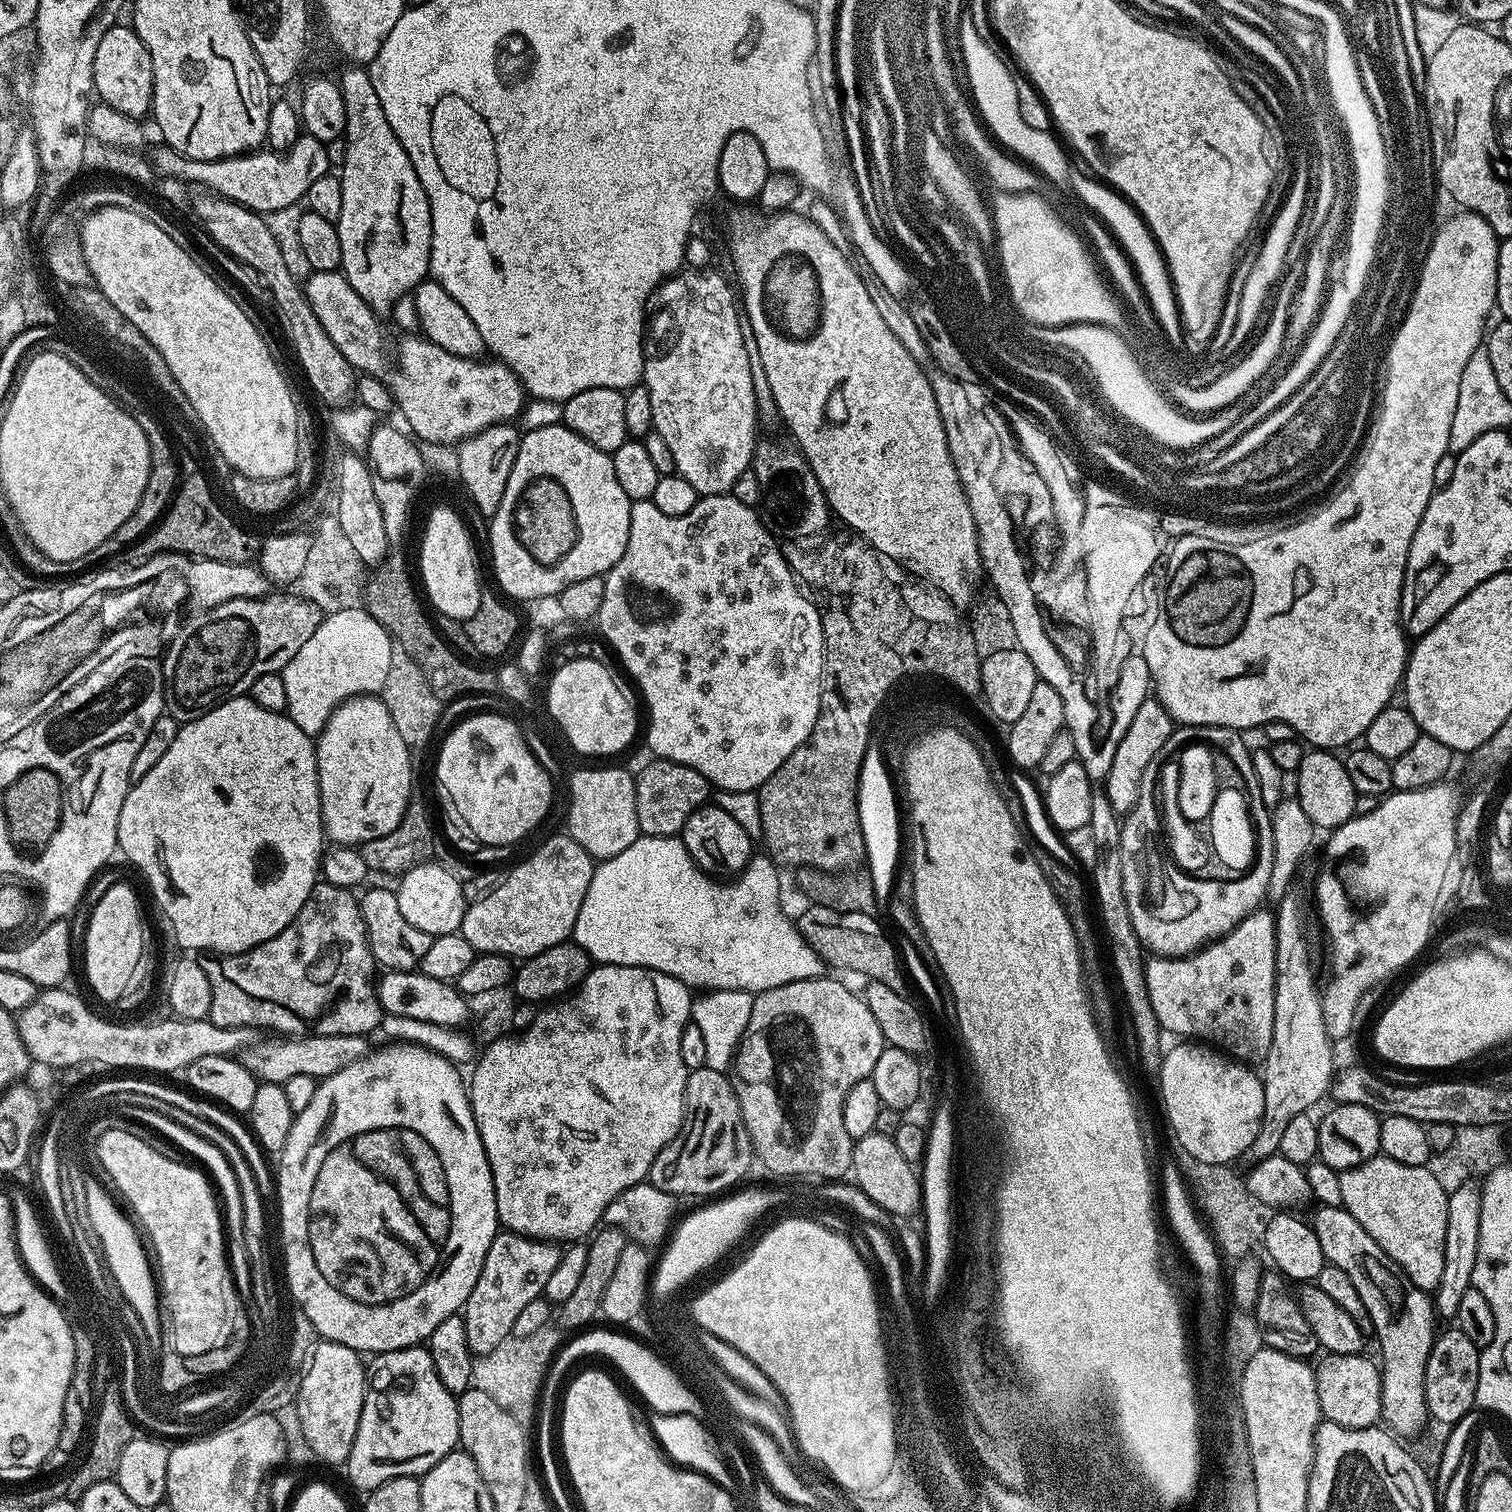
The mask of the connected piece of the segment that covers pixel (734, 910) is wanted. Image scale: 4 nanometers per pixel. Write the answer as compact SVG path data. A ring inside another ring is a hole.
M641 835L639 840L635 840L622 854L618 854L610 860L597 863L595 865L590 886L586 890L586 898L582 898L582 910L578 910L576 919L576 931L574 933L575 943L588 951L589 957L597 965L601 964L621 964L622 966L634 966L635 968L649 968L658 970L662 974L670 974L670 978L678 978L687 984L692 990L711 990L721 992L722 990L738 990L739 992L765 992L774 986L782 986L790 982L799 980L815 980L825 975L826 964L821 959L820 953L808 944L799 927L790 917L784 913L784 908L780 905L780 876L776 873L776 868L772 865L771 855L753 855L752 859L741 869L739 869L737 880L732 880L729 884L723 884L720 880L715 880L715 875L709 874L688 852L683 839L676 836L646 836Z

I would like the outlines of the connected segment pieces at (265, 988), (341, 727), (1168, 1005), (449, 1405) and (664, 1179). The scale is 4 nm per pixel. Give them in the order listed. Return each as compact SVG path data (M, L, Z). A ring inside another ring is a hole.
M317 883L286 930L245 952L205 959L203 966L212 991L212 1005L208 1011L212 1023L233 1030L273 1028L276 1034L367 1037L368 1032L376 1032L385 1015L377 996L378 965L368 943L368 928L364 925L360 900L352 895L347 888Z
M355 694L340 701L328 715L328 721L315 737L314 743L320 813L324 819L327 839L336 846L359 846L374 838L382 838L382 834L390 834L390 830L402 822L404 811L414 795L413 753L398 732L398 726L394 724L394 718L383 699L376 694Z
M1264 911L1250 913L1231 932L1183 958L1156 958L1147 965L1150 1002L1165 1033L1177 1032L1180 1038L1199 1038L1240 1062L1262 1062L1268 1057L1276 1002L1277 935L1273 913Z
M427 1347L399 1348L373 1355L371 1360L366 1368L364 1405L358 1422L358 1434L346 1465L348 1480L360 1494L372 1492L382 1486L382 1482L390 1482L390 1478L423 1477L435 1464L442 1462L442 1458L457 1451L460 1443L457 1397L446 1390L446 1386L442 1386Z
M705 1067L694 1068L689 1071L688 1081L686 1082L686 1094L684 1095L684 1126L680 1129L679 1134L674 1137L669 1144L664 1147L664 1149L662 1149L662 1151L658 1154L658 1158L654 1158L652 1169L649 1170L646 1177L647 1183L653 1184L653 1186L658 1190L669 1192L669 1194L677 1198L683 1198L683 1196L708 1196L704 1198L712 1198L717 1194L727 1193L728 1191L726 1190L731 1186L731 1184L738 1183L739 1180L747 1174L748 1167L750 1167L751 1164L754 1164L754 1153L752 1151L752 1143L748 1141L748 1132L745 1130L744 1123L740 1117L740 1107L736 1101L736 1090L733 1081L731 1079L728 1081L728 1078L729 1077L723 1072L719 1072L718 1070L710 1070L709 1068Z

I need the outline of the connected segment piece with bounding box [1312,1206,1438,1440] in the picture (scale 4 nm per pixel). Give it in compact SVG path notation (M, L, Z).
M1319 1207L1315 1218L1312 1218L1313 1228L1319 1245L1322 1246L1324 1259L1327 1263L1338 1266L1346 1271L1350 1282L1358 1292L1362 1304L1366 1307L1369 1325L1374 1330L1382 1358L1380 1357L1381 1387L1380 1410L1381 1419L1387 1429L1397 1437L1407 1440L1418 1435L1429 1421L1428 1407L1425 1405L1425 1366L1429 1361L1438 1327L1438 1312L1435 1301L1427 1292L1420 1290L1415 1283L1399 1267L1368 1234L1353 1215L1341 1207Z

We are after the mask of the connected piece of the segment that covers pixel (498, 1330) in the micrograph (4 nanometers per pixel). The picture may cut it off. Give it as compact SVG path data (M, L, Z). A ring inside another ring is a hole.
M507 1230L497 1231L486 1254L486 1262L482 1262L482 1274L478 1282L474 1282L474 1290L470 1290L470 1298L462 1309L466 1342L473 1357L481 1358L490 1354L494 1346L512 1335L512 1327L518 1314L543 1293L561 1255L561 1249L553 1243L533 1242Z

